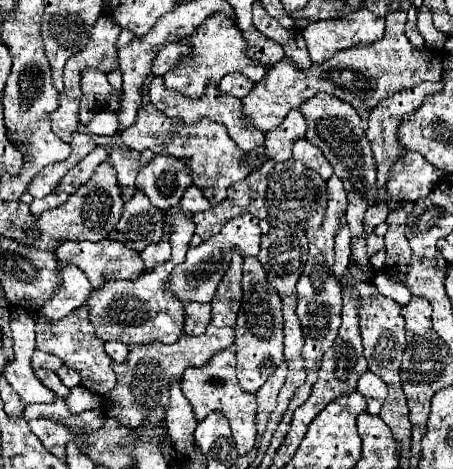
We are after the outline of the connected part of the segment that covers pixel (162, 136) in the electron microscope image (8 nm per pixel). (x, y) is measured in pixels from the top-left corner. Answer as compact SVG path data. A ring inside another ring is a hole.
M145 103L139 109L137 123L131 125L121 133L127 147L135 151L151 149L153 153L167 153L173 157L179 157L187 161L187 167L191 169L193 183L205 193L207 201L211 205L221 203L227 197L227 189L245 179L249 175L249 167L239 165L239 159L243 155L243 149L237 147L237 143L229 137L227 129L219 123L213 123L209 119L201 119L193 125L185 125L181 121L171 121L167 115L159 113L151 103Z

